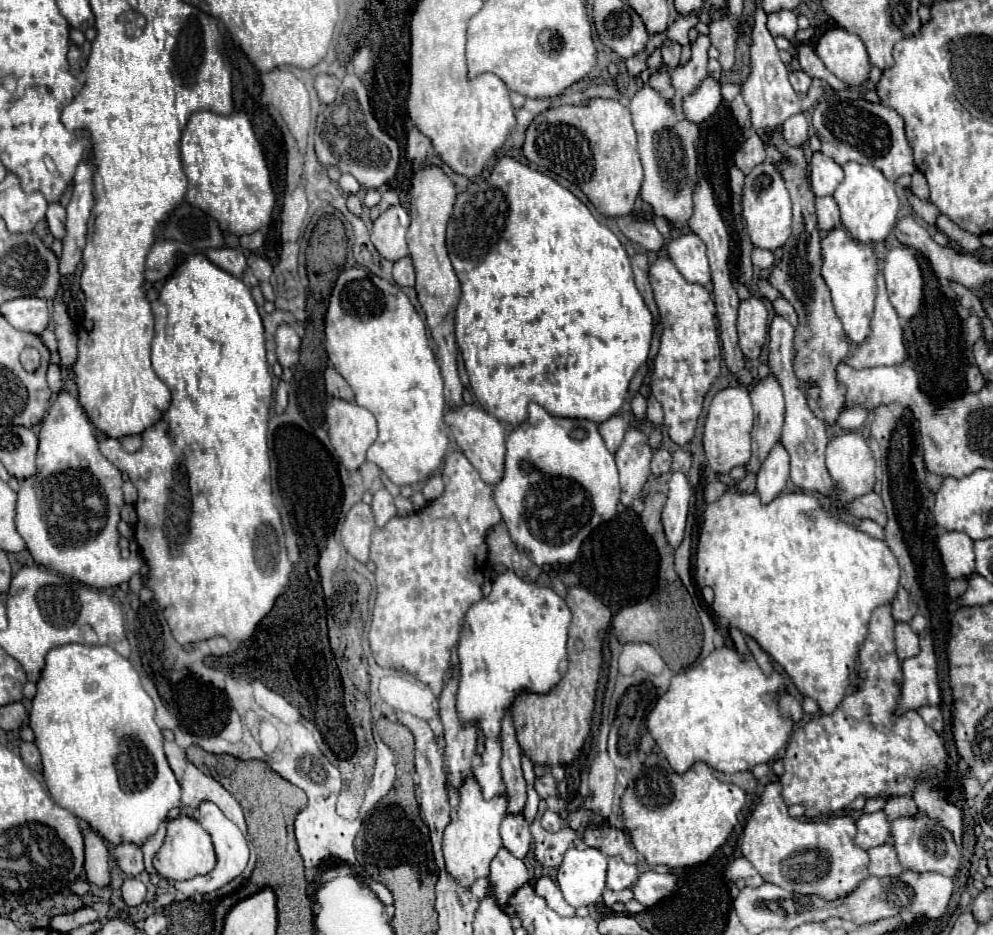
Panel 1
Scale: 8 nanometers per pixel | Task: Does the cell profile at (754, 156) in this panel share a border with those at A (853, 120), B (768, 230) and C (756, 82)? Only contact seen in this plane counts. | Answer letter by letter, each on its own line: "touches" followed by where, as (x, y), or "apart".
A: apart
B: touches (756, 165)
C: touches (763, 144)

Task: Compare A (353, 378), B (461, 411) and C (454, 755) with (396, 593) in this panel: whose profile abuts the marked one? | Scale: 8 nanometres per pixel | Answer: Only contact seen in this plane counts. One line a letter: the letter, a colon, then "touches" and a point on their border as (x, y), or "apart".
A: touches (445, 457)
B: touches (473, 466)
C: touches (443, 687)

